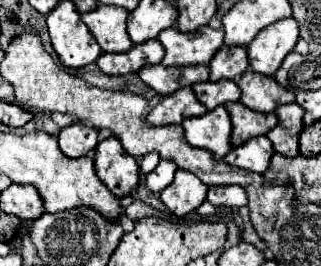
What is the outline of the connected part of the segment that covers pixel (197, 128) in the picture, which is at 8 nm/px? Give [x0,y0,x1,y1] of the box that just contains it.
[183,106,231,158]

